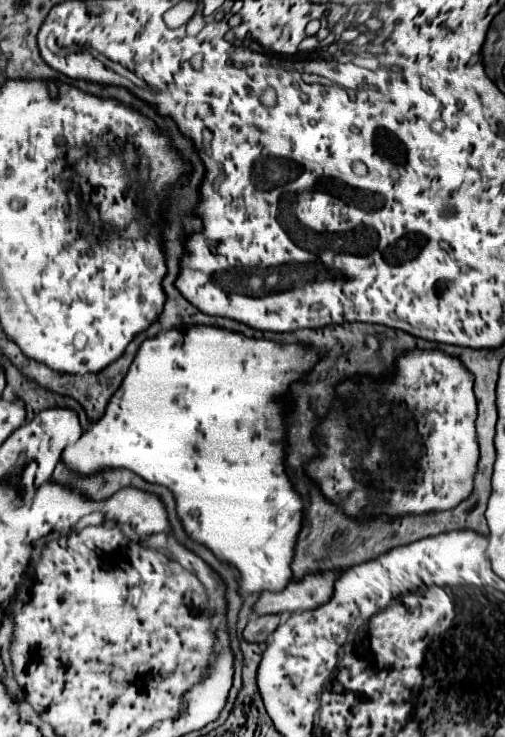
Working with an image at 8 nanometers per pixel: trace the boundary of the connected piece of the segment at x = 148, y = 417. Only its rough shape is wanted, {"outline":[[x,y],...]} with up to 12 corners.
{"outline":[[146,339],[62,463],[174,493],[186,535],[280,591],[302,523],[282,395],[318,351]]}

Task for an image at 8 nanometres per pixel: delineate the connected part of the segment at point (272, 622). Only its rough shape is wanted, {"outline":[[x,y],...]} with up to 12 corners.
{"outline":[[280,615],[250,617],[242,637],[264,643],[282,621]]}

